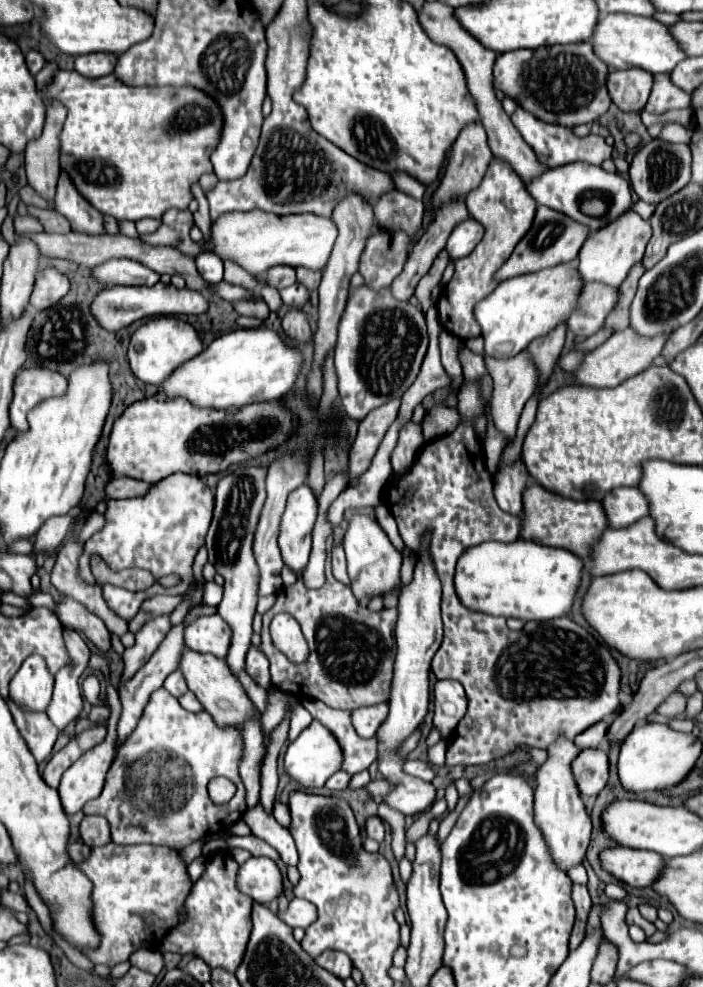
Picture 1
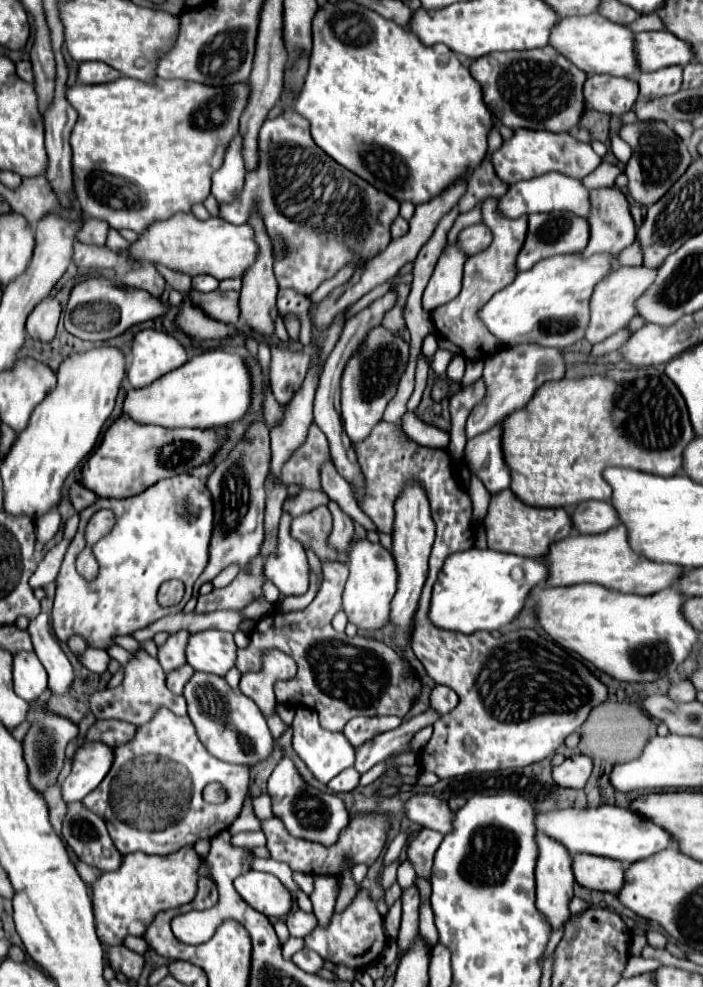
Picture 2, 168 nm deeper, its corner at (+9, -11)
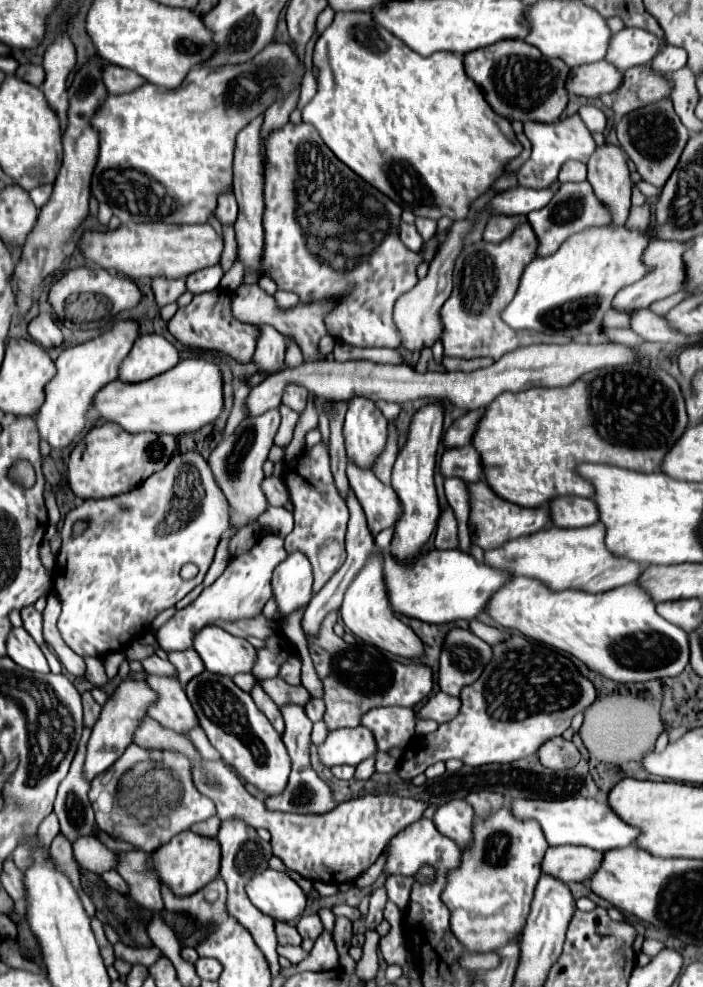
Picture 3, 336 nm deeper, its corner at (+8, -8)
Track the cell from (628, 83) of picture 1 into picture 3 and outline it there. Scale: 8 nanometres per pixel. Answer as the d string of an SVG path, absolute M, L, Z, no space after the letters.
M606 60L586 64L586 66L574 66L570 68L570 78L566 80L568 94L596 98L600 94L614 92L622 82L622 74Z

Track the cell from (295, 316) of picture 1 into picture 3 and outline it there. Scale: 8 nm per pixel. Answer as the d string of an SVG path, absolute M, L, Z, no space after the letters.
M290 384L286 390L284 390L284 396L282 396L282 404L292 408L294 412L302 414L306 404L308 404L308 390L302 388L302 386L294 386Z

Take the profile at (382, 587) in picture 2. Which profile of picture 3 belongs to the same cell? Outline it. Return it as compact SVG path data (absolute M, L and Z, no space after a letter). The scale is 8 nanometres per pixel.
M376 550L374 556L366 562L366 566L360 570L360 574L354 578L354 582L348 586L346 594L344 594L344 602L342 602L342 620L344 624L352 630L354 636L362 638L364 642L378 646L386 652L392 652L396 656L402 658L420 658L424 654L424 642L416 636L416 632L406 626L400 618L394 616L394 612L390 610L390 602L384 590L384 572L382 572L382 558L380 552Z

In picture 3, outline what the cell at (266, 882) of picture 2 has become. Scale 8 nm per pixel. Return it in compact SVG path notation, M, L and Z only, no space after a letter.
M270 868L248 882L246 894L260 912L282 922L300 918L306 908L304 890L288 874Z

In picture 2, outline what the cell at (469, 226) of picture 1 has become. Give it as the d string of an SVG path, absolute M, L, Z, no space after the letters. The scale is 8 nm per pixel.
M479 223L479 225L471 225L467 229L463 229L457 237L457 247L467 255L475 255L479 251L483 251L487 245L491 243L491 231Z

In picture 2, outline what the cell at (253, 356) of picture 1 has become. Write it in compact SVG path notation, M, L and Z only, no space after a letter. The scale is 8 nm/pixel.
M223 349L205 351L191 357L185 365L157 379L149 387L129 389L123 413L139 423L161 427L225 427L239 421L251 407L251 371L245 359Z

